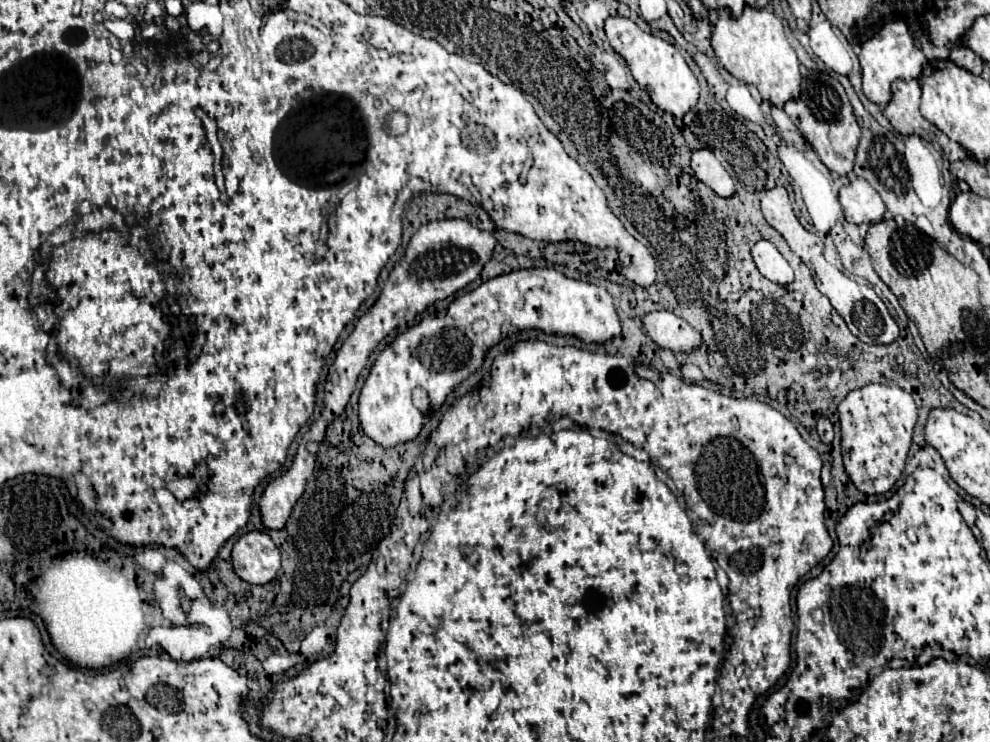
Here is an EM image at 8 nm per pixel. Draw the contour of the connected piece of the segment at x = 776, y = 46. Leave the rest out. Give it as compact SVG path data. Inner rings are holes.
M744 6L740 18L732 18L728 8L718 10L718 20L712 26L712 50L720 66L724 66L740 82L750 82L758 88L764 100L774 106L784 106L800 92L800 62L786 40L782 20L772 8Z

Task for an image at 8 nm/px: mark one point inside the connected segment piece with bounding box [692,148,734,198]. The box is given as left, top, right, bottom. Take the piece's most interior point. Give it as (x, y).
(708, 170)

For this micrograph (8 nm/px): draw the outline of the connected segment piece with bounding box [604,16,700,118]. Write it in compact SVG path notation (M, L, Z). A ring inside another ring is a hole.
M624 16L606 18L604 30L606 30L608 44L626 60L638 86L650 94L652 102L660 110L674 114L676 118L682 118L690 108L696 106L700 86L694 74L690 72L684 56L670 42L664 42L662 38L652 36L650 32L644 32L630 18L624 18Z

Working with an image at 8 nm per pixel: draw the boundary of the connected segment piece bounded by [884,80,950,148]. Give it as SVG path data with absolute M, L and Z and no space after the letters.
M896 80L892 84L892 100L888 102L884 110L884 116L904 136L916 134L942 148L950 144L950 138L944 136L932 122L928 122L920 114L920 82L918 80L910 80L910 82Z

